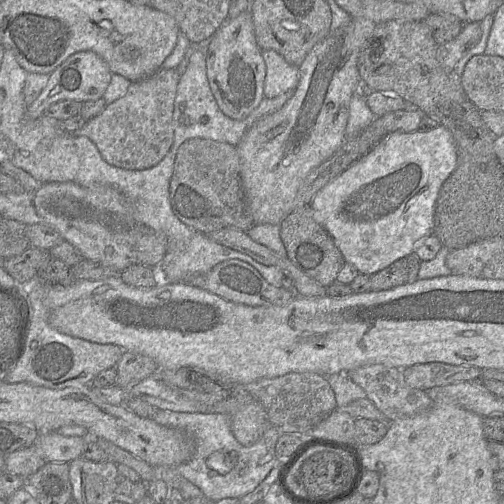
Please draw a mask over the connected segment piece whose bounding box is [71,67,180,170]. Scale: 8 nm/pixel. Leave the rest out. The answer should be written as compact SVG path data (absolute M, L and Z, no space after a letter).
M162 67L152 75L132 82L126 94L106 105L98 116L71 134L88 137L110 165L144 170L158 164L174 143L173 110L180 73Z

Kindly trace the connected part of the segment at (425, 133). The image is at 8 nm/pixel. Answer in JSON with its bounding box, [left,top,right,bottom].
[309,125,457,275]

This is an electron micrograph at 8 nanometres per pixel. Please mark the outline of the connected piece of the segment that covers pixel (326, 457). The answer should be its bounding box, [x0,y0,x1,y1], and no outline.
[287,446,357,500]

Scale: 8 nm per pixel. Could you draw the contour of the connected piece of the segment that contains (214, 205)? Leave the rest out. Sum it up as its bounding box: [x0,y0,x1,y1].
[169,138,255,233]

